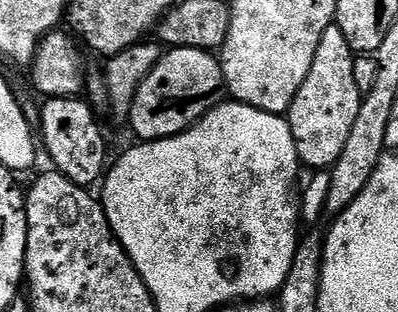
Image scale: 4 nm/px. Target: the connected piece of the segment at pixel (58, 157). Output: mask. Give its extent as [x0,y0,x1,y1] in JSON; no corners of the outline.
[38,96,109,189]

